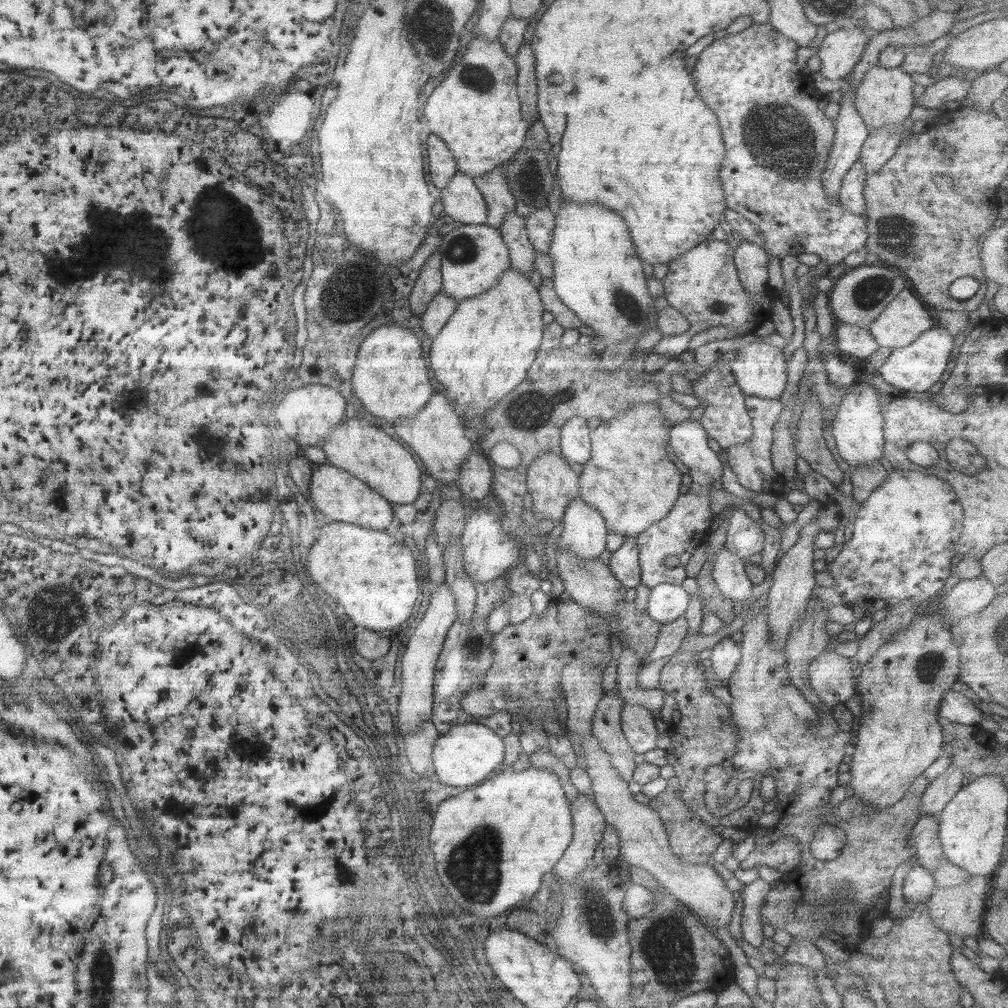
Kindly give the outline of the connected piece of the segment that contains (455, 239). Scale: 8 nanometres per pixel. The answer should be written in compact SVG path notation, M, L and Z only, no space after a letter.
M459 225L441 237L439 248L440 291L455 302L475 297L495 285L503 271L509 269L507 247L493 227Z

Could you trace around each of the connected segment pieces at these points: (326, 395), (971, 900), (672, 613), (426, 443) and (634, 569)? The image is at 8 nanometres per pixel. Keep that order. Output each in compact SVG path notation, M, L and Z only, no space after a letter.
M309 384L303 388L289 390L283 396L283 400L277 404L273 416L277 424L283 428L284 434L293 442L303 444L303 446L317 446L319 440L325 440L329 428L339 424L343 412L345 412L345 400L339 392L321 384Z
M969 877L965 883L954 887L936 888L927 901L928 913L935 927L945 931L947 936L955 934L957 938L976 936L979 916L983 905L987 902L988 893L991 890L991 880L983 877Z
M661 583L650 587L645 612L662 625L683 615L688 602L689 594L681 585Z
M435 391L418 412L393 422L393 430L399 442L405 444L405 448L423 463L427 475L431 475L435 483L441 485L455 483L459 465L465 463L465 457L476 447L463 432L464 426L453 407L447 404Z
M625 537L621 546L611 553L608 568L625 589L634 588L640 583L638 548L633 537Z

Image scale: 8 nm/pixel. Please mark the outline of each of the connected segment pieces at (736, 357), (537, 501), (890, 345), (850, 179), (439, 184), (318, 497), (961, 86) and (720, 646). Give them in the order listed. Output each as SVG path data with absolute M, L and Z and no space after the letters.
M745 343L741 348L730 353L728 370L735 380L736 387L745 396L763 399L765 401L778 399L786 384L786 362L781 350L769 343Z
M541 453L541 455L531 460L531 463L527 465L524 486L526 494L529 494L532 500L530 510L536 521L535 526L539 521L547 519L555 521L555 526L559 525L567 501L579 497L578 476L571 470L568 462L557 453Z
M907 287L886 304L867 330L878 347L893 350L911 344L931 326L933 320L923 302Z
M859 160L845 172L841 181L841 188L837 193L839 205L847 209L849 213L856 215L865 214L865 204L863 200L863 185L866 179L866 173L863 171Z
M433 133L428 134L426 144L427 174L429 174L431 184L441 190L458 171L455 166L455 159L449 153L445 142Z
M315 465L309 481L307 501L317 517L323 514L325 520L331 520L331 522L359 524L361 528L379 531L388 529L393 516L392 503L371 490L361 480L351 476L351 473L333 466Z
M958 73L949 74L947 77L938 77L934 83L927 86L914 104L938 109L947 101L961 102L967 90L969 90L967 81L959 77Z
M726 637L710 648L710 652L710 669L717 678L717 686L727 686L729 675L741 656L738 644Z

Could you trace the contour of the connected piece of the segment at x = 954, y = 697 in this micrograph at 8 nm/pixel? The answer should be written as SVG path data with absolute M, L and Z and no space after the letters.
M952 689L943 692L941 702L937 706L939 720L946 720L963 726L977 725L982 719L981 713L973 701Z

